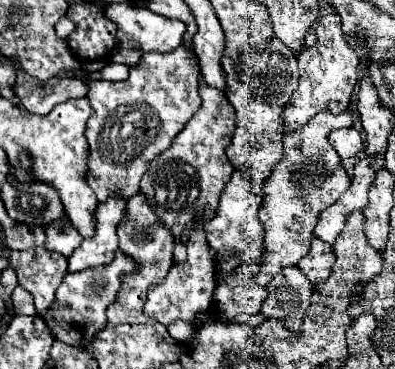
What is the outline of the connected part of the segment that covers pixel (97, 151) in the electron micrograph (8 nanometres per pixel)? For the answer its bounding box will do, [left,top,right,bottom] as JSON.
[85,47,199,203]

